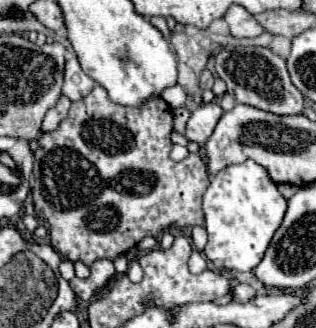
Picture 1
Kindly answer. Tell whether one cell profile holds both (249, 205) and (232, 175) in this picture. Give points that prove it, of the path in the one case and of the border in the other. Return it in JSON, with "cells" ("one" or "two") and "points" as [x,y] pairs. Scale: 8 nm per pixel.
{"cells":"one","points":[[239,208]]}

